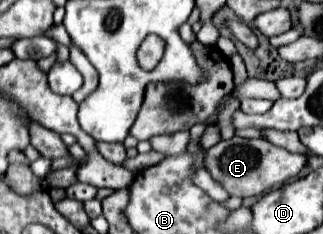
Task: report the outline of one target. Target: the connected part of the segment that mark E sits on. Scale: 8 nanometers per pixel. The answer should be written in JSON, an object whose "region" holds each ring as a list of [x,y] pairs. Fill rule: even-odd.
{"region":[[[234,136],[230,140],[222,140],[216,146],[212,146],[206,154],[206,170],[212,174],[214,180],[218,180],[230,196],[258,196],[272,188],[278,188],[280,184],[294,178],[306,164],[304,154],[292,154],[286,148],[274,146],[272,142],[264,138],[240,138]]]}

